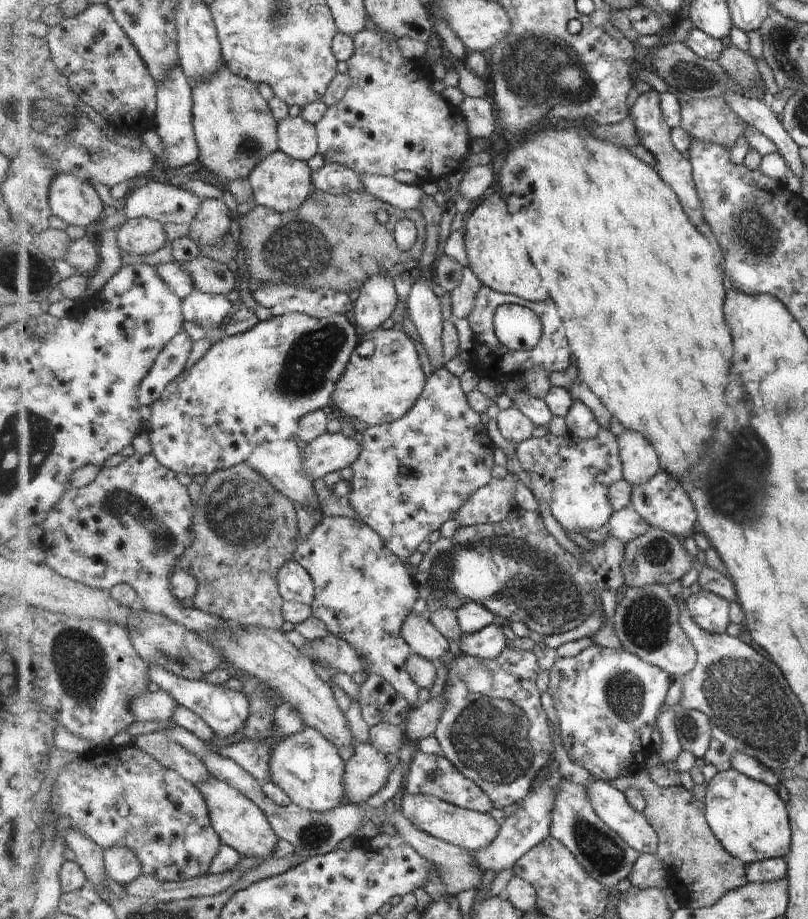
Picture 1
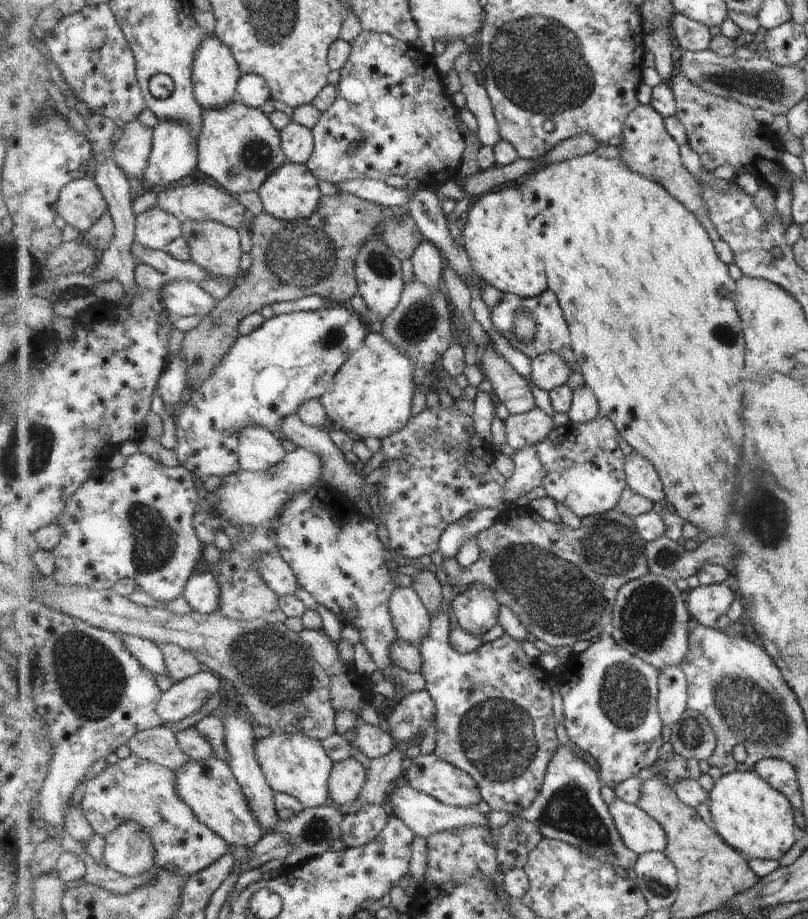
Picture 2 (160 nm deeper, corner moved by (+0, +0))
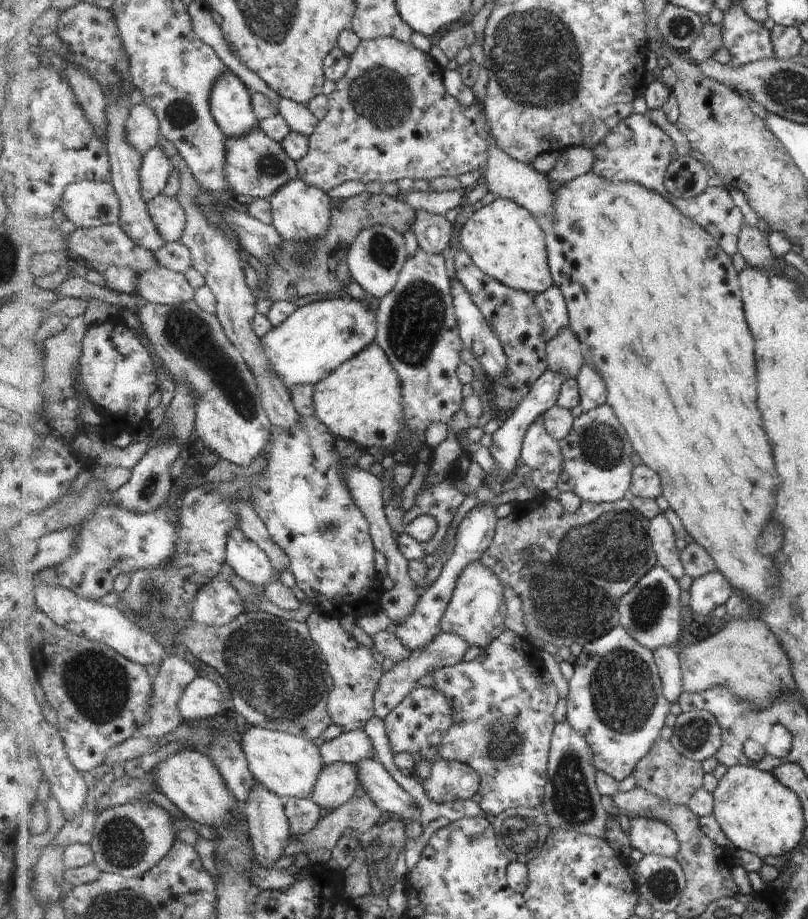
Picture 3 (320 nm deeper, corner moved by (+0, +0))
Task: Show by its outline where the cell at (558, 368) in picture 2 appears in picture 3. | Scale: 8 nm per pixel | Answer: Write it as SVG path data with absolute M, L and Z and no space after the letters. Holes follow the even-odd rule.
M565 327L548 340L548 368L561 371L567 379L576 379L584 363L581 343L572 328Z

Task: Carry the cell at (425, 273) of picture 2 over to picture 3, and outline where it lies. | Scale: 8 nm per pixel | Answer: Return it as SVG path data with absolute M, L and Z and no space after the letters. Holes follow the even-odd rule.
M426 210L416 211L416 222L413 228L419 246L428 253L439 253L445 246L451 246L453 226L444 215Z

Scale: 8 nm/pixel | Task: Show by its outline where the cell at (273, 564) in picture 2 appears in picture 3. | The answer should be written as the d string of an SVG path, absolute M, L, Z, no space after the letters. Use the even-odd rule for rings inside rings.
M233 527L229 532L226 562L234 569L240 581L251 588L268 586L279 578L270 556L239 527Z

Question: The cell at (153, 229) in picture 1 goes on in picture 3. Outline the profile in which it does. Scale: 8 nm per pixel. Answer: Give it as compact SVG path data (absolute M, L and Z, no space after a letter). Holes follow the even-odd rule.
M161 193L148 204L148 211L157 230L167 242L181 240L188 223L188 217L180 200Z

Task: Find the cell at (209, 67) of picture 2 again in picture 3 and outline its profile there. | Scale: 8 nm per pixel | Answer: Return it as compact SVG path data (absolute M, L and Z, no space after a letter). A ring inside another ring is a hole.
M228 68L215 83L210 98L213 116L229 139L237 139L259 127L251 90Z

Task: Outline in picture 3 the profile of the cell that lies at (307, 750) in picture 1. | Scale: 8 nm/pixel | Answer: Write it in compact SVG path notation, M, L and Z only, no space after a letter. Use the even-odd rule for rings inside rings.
M252 725L243 734L241 745L251 772L259 783L263 783L282 799L311 798L321 771L325 768L324 758L321 756L320 747L317 744L293 733L273 731Z

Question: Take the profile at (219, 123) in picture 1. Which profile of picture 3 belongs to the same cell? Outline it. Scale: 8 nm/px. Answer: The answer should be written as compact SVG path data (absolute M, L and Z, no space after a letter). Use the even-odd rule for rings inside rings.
M260 126L250 133L226 142L226 177L235 194L269 200L281 187L300 178L298 162Z

